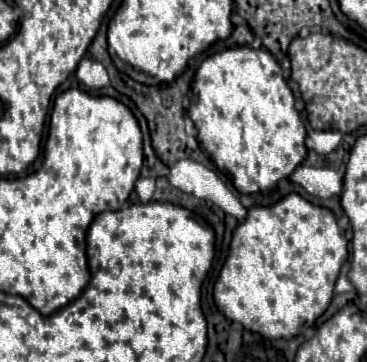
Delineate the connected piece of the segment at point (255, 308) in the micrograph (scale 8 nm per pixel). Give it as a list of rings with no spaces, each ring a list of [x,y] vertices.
[[[290,193],[272,205],[254,205],[248,209],[246,221],[234,229],[228,257],[214,283],[214,303],[228,319],[242,323],[246,329],[266,339],[292,339],[326,311],[334,297],[334,283],[348,257],[348,241],[340,231],[330,209],[312,205],[298,193]]]

